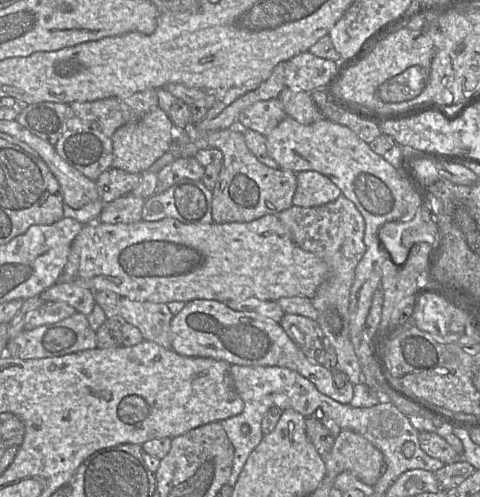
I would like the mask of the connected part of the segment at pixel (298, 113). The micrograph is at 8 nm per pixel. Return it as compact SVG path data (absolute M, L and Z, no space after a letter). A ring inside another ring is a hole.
M285 87L278 99L282 103L287 116L301 124L312 124L324 118L308 92Z

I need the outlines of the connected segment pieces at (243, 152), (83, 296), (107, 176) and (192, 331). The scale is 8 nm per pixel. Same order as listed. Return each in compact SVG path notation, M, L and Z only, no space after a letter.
M195 125L184 130L175 129L175 152L181 157L194 157L201 149L217 148L222 152L223 164L212 190L212 220L216 224L251 222L265 215L277 215L293 206L297 187L296 173L281 168L270 168L261 163L245 143L240 127L198 134Z
M58 281L40 295L44 302L63 301L87 316L96 304L94 292L73 282Z
M114 167L102 172L98 179L95 180L99 199L104 204L130 193L139 181L140 174L126 172Z
M195 299L173 316L170 324L172 349L187 357L205 357L242 366L278 366L298 372L312 382L319 392L341 403L349 404L353 385L348 381L337 387L331 372L323 365L309 360L289 338L279 323L256 314L230 309L216 300Z

